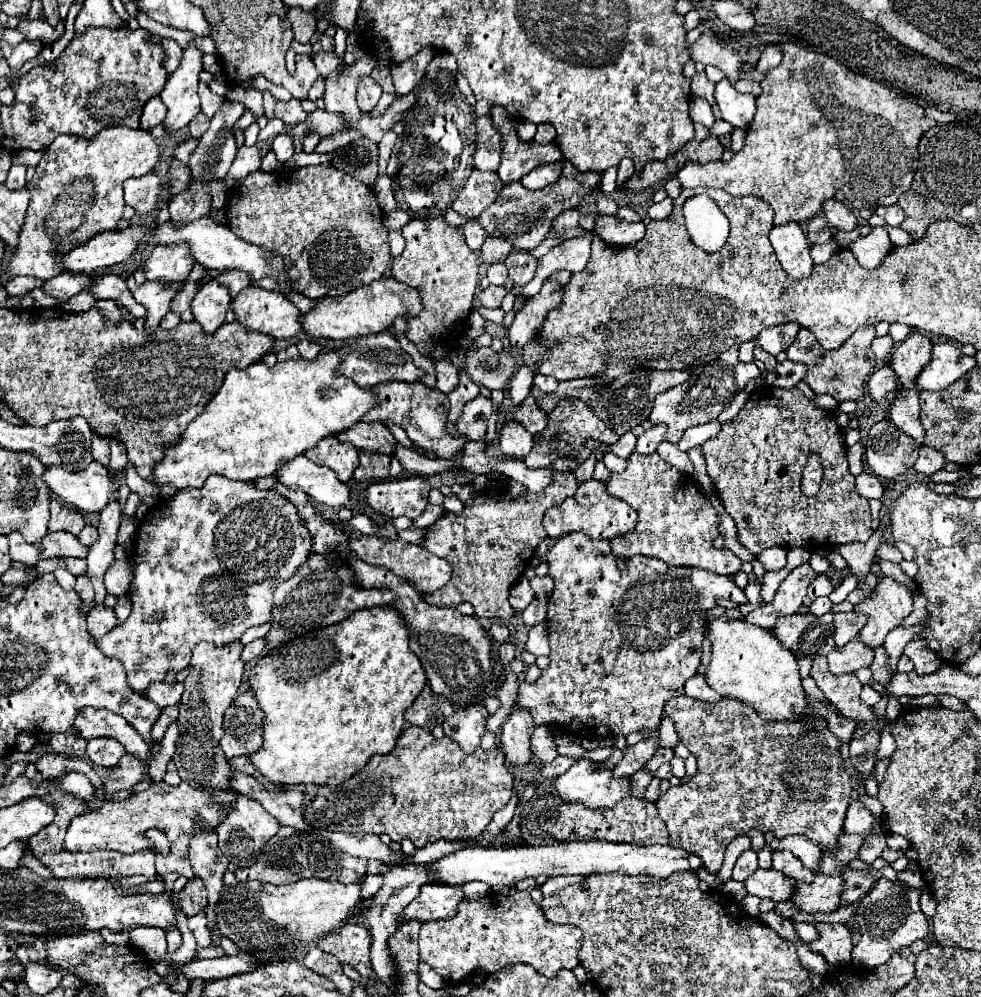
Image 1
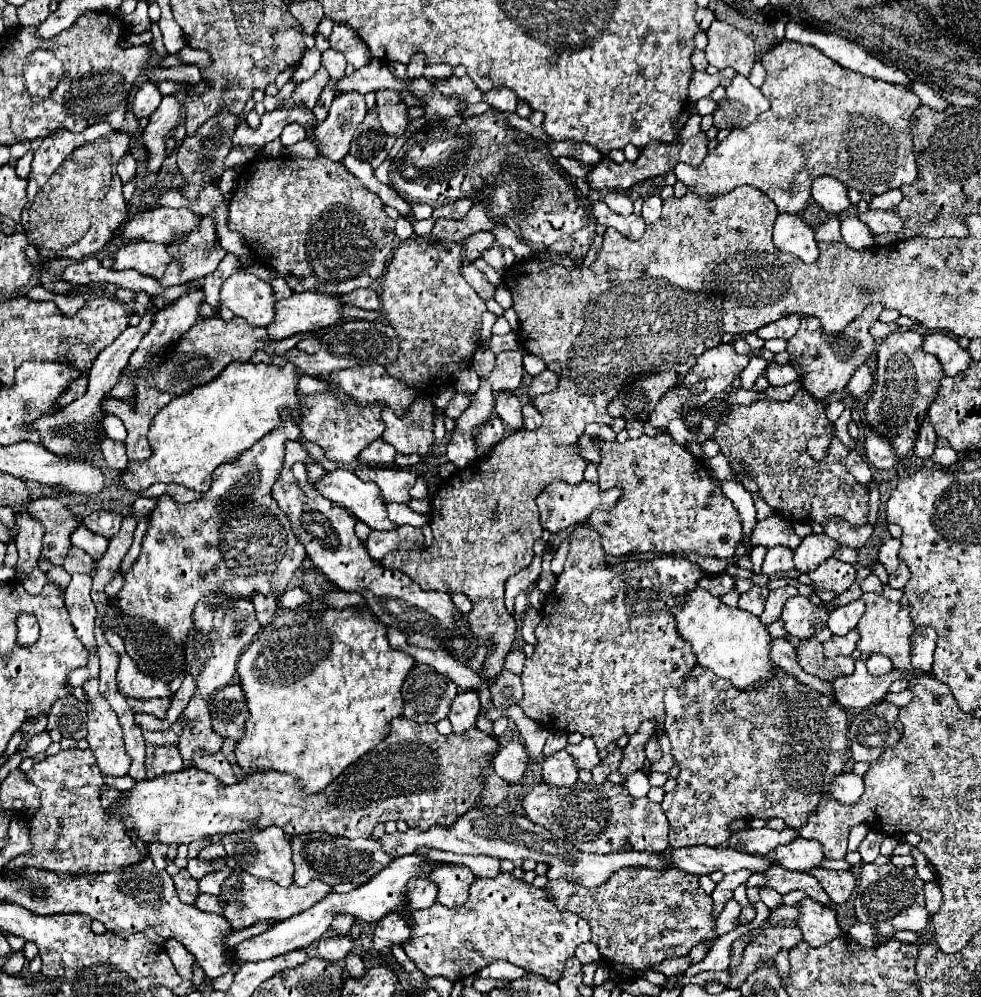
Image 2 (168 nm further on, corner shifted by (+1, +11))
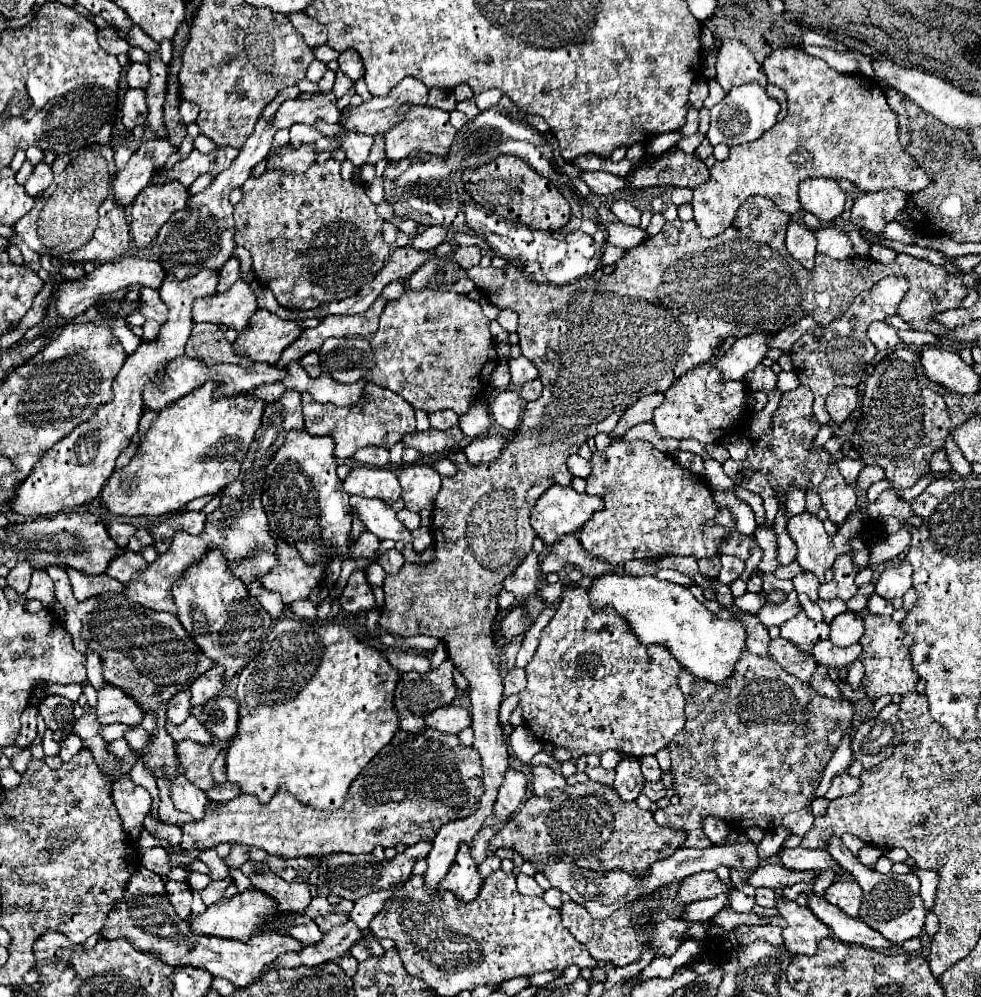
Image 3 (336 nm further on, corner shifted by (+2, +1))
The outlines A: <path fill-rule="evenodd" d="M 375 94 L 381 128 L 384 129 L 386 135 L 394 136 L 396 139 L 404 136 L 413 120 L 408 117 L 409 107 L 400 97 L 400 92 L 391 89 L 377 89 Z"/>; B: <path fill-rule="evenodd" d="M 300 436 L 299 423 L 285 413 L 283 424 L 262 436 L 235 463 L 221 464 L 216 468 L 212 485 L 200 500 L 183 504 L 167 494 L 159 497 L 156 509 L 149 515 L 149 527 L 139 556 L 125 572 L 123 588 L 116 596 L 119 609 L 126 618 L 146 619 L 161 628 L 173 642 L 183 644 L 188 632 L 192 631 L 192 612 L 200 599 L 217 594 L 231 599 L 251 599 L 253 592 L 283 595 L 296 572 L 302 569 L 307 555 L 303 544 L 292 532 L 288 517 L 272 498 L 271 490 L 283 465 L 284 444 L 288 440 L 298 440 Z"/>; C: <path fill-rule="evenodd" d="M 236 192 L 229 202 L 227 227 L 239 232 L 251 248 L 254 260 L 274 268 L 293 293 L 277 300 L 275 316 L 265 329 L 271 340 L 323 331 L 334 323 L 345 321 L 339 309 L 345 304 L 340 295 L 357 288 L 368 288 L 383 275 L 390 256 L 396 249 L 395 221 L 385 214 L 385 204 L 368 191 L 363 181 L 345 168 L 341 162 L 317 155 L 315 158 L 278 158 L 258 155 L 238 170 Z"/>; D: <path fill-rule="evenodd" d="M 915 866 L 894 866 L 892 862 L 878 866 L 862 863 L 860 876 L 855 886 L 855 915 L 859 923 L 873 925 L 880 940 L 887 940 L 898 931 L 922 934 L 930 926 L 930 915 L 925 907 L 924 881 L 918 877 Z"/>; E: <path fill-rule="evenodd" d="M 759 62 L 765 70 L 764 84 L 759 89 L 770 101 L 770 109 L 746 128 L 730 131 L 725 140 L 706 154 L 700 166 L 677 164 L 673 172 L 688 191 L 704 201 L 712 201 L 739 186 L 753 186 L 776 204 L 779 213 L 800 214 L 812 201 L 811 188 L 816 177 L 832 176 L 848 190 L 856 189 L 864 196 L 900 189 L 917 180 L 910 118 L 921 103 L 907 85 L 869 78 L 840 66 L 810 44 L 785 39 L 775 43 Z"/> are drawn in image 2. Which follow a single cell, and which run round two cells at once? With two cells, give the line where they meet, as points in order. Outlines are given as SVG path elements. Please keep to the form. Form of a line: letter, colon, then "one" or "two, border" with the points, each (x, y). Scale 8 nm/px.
A: one
B: one
C: two, border (293, 292), (308, 290), (328, 292), (339, 296)
D: one
E: one

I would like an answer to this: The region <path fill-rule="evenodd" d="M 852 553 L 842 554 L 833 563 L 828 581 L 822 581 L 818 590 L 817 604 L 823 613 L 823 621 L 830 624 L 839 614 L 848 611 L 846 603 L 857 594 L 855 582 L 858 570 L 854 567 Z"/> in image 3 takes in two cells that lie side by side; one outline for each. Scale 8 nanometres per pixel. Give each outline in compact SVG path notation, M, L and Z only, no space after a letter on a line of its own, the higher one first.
M852 553L842 554L833 563L830 569L828 581L822 581L818 590L818 599L823 601L831 601L840 599L847 603L851 597L857 594L858 586L855 582L858 570L854 567L852 561Z
M817 599L816 602L823 613L823 621L826 624L830 624L839 614L843 614L843 612L848 611L846 603L844 601L840 601L840 599L831 600L831 601L823 601Z

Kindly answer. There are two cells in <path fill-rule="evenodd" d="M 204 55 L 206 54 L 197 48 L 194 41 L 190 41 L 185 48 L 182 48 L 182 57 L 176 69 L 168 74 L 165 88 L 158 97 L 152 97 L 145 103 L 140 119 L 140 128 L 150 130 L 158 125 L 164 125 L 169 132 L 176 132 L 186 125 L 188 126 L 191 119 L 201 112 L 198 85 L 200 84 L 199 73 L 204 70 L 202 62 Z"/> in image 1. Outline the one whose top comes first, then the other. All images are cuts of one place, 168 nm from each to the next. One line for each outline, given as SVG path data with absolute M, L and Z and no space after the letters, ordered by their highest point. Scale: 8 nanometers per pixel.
M194 41L182 48L182 57L178 66L168 74L167 82L158 97L166 108L166 117L162 125L169 132L183 129L191 119L201 112L198 85L203 71L203 56Z
M152 97L148 99L143 107L140 128L145 130L153 129L158 125L162 125L166 117L166 108L159 97Z

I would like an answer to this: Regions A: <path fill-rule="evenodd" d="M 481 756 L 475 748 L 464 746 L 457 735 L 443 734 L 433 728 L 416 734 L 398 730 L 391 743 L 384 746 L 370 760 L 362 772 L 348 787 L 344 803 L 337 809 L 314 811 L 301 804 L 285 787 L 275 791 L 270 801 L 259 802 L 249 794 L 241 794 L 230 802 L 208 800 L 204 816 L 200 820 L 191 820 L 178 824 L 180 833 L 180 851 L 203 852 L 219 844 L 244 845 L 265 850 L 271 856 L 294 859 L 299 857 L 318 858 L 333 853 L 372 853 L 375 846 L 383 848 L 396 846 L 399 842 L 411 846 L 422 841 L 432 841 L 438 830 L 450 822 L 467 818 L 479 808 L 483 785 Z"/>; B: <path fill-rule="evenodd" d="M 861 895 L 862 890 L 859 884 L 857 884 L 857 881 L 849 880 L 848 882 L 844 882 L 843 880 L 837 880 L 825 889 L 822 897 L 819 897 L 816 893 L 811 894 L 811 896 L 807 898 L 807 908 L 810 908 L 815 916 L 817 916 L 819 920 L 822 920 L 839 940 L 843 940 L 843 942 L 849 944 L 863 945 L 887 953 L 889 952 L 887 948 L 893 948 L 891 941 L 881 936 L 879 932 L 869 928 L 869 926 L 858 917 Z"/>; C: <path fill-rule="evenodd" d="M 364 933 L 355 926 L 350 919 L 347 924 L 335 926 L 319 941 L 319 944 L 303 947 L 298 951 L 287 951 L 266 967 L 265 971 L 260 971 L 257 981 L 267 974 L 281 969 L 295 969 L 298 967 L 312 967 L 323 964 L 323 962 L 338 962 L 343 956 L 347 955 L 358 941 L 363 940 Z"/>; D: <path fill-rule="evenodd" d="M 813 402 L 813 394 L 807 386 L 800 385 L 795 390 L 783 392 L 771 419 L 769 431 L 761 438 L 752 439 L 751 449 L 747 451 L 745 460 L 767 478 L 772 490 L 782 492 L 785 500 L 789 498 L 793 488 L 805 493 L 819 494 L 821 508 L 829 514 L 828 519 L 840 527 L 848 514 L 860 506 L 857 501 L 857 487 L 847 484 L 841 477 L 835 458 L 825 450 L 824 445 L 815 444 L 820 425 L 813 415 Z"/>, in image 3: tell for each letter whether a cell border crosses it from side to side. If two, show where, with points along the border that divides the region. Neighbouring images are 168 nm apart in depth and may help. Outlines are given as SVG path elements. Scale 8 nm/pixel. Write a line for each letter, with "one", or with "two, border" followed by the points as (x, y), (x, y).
A: one
B: two, border (821, 897), (846, 913), (857, 917)
C: one
D: one

